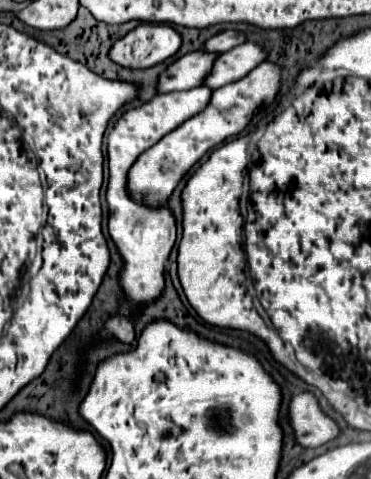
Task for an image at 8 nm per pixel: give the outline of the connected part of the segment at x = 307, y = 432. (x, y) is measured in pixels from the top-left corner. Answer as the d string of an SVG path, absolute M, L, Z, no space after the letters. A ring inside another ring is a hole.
M309 390L293 396L289 404L289 418L297 442L305 448L317 448L337 438L341 432L337 422L321 410L319 400Z

